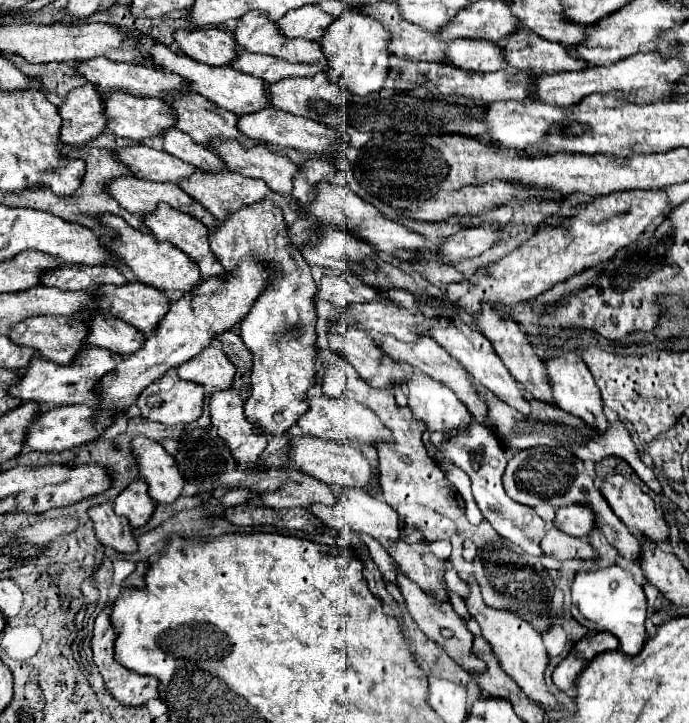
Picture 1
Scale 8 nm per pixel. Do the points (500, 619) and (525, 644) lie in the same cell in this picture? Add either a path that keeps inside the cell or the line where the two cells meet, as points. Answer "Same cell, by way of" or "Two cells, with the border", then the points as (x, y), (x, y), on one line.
Same cell, by way of (510, 633)

